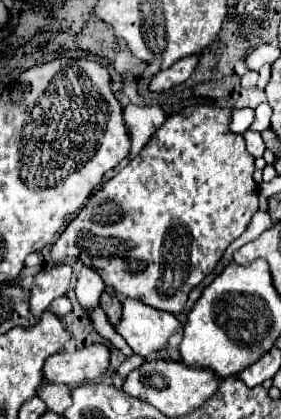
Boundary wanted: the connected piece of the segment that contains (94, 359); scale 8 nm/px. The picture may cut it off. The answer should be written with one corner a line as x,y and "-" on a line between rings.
89,345
75,353
55,353
43,365
43,377
51,383
81,385
97,379
109,367
109,349
105,345

